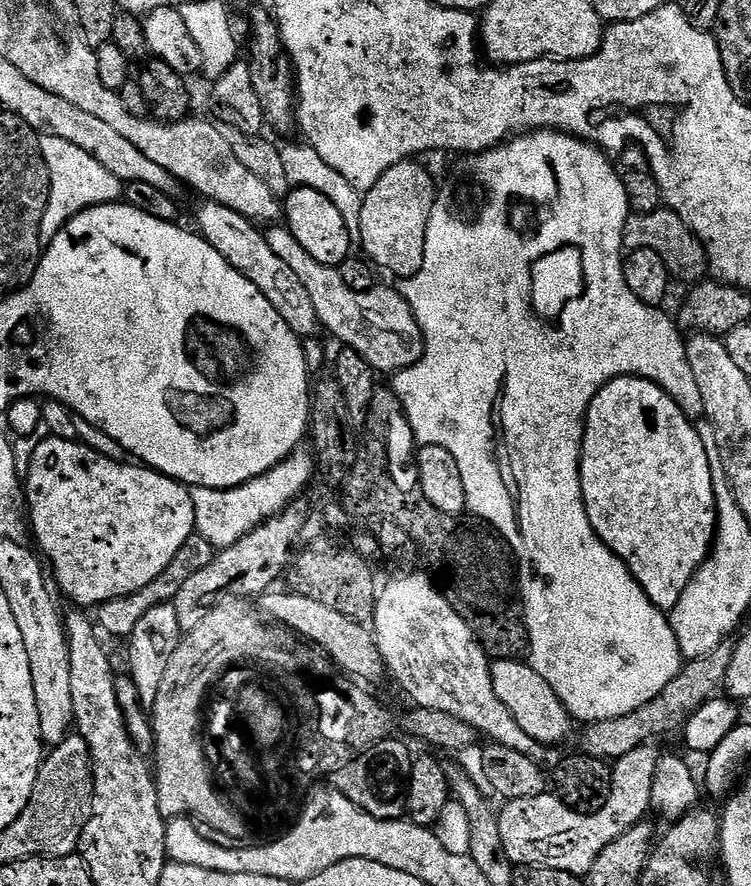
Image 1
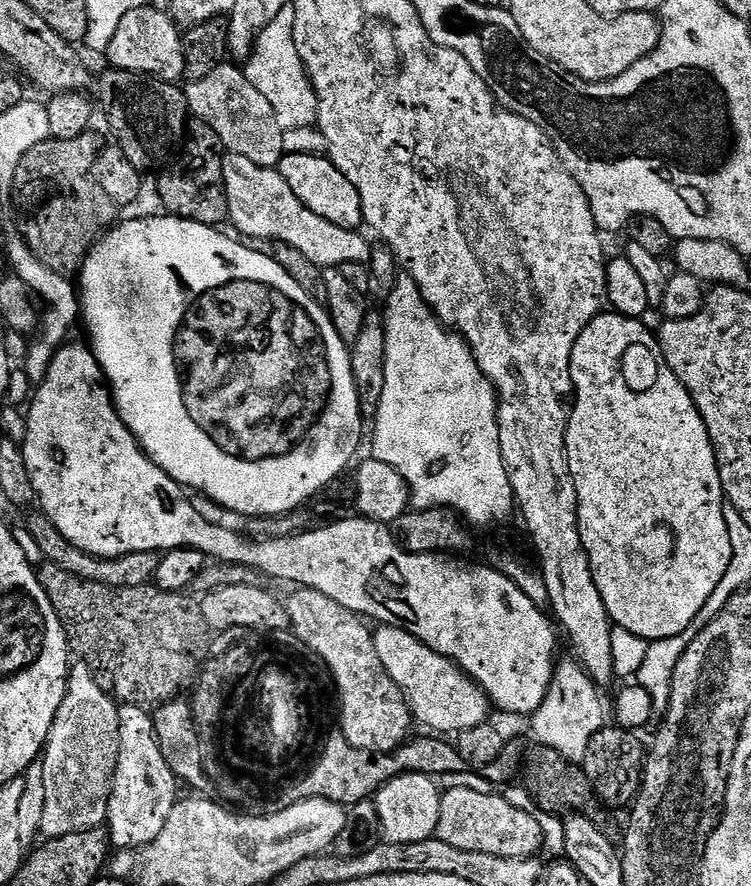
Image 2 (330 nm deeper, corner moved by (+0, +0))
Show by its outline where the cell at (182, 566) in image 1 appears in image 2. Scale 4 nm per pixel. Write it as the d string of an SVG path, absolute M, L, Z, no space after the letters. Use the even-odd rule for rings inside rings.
M37 514L37 516L30 517L29 520L26 520L26 527L30 530L30 534L34 534L34 542L38 542L38 547L42 549L45 561L56 563L62 570L69 571L70 574L74 574L86 582L96 582L101 586L122 588L152 584L156 579L158 562L161 558L159 552L135 552L134 554L126 554L107 560L101 556L86 554L82 550L78 550L78 546L69 542L60 533L58 526L54 526L54 522L50 522L50 518L46 515Z

